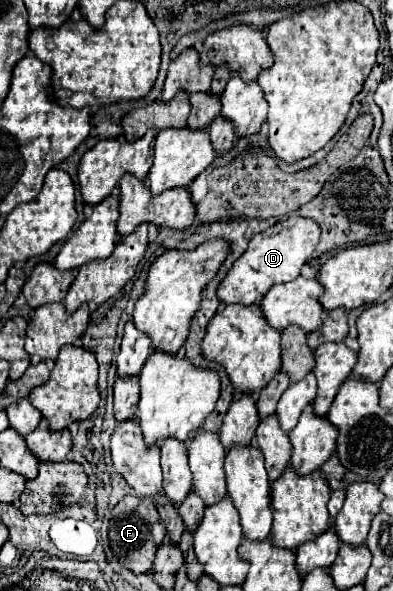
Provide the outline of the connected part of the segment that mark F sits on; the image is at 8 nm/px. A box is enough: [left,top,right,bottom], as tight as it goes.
[109,496,165,574]

